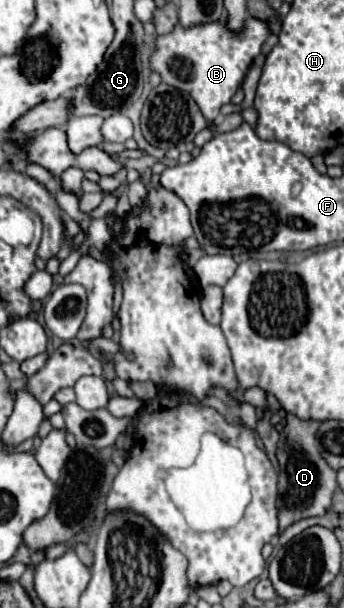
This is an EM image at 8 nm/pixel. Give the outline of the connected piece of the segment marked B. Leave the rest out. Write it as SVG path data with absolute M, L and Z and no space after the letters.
M248 18L246 28L240 36L228 34L224 20L212 22L208 26L182 28L176 26L172 34L156 38L156 52L150 56L150 66L162 76L162 82L188 92L200 106L208 122L216 120L222 104L228 104L238 86L244 80L248 66L268 36L268 26L262 20Z

